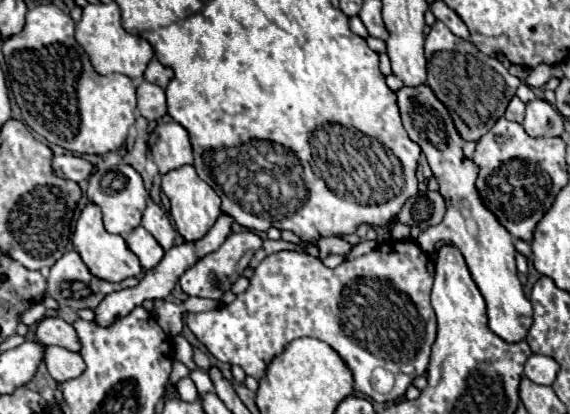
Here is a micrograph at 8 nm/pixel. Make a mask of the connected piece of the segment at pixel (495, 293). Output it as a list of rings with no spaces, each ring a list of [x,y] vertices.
[[[427,83],[417,85],[417,87],[401,87],[397,91],[397,105],[399,105],[401,119],[403,119],[403,127],[409,133],[411,141],[415,141],[421,147],[423,155],[427,157],[433,177],[439,183],[439,193],[447,205],[447,213],[443,221],[435,227],[427,227],[417,237],[417,243],[429,255],[433,253],[433,247],[439,241],[445,241],[457,247],[463,253],[467,267],[473,275],[473,281],[477,283],[487,303],[487,317],[489,317],[491,331],[509,343],[525,339],[533,321],[533,309],[531,309],[529,299],[525,299],[521,281],[517,277],[513,239],[511,239],[511,233],[499,223],[499,219],[485,207],[475,187],[479,169],[473,163],[473,159],[465,157],[463,153],[465,141],[459,135],[449,115],[449,109],[437,99],[437,95]]]

